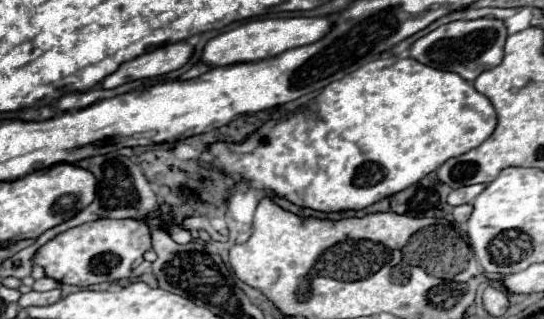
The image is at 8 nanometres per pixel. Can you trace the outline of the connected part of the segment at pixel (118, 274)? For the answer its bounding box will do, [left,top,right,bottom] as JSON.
[33,219,151,287]

